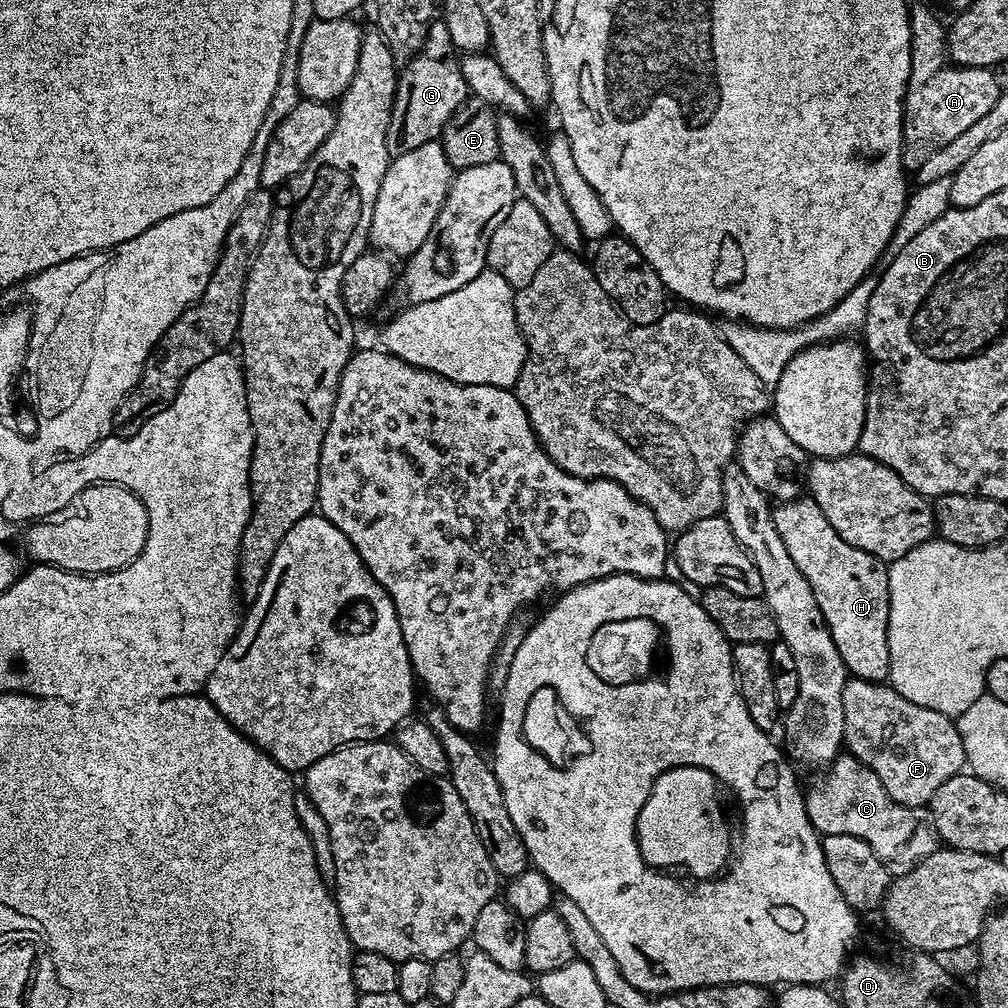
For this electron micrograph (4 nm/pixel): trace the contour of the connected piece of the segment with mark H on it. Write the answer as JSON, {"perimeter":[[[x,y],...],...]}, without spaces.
{"perimeter":[[[788,498],[777,504],[780,505],[772,508],[774,526],[782,537],[782,542],[786,542],[786,550],[790,550],[794,566],[798,566],[806,582],[810,582],[810,590],[814,590],[814,598],[824,616],[825,624],[828,625],[828,632],[834,638],[834,646],[838,646],[838,654],[842,654],[842,662],[857,680],[887,681],[890,662],[888,564],[876,556],[866,554],[866,550],[858,550],[858,546],[850,546],[850,542],[842,542],[834,526],[826,522],[826,514],[822,514],[822,510],[818,510],[818,506],[810,498]]]}

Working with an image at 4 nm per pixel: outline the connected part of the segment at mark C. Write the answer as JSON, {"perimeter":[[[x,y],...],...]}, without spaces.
{"perimeter":[[[841,754],[823,769],[812,780],[812,785],[807,785],[804,792],[804,805],[808,821],[814,825],[821,837],[834,834],[850,834],[854,838],[862,838],[878,854],[878,862],[886,866],[886,870],[893,876],[901,876],[910,870],[919,860],[925,860],[930,854],[934,854],[938,847],[936,828],[932,825],[929,813],[924,808],[907,808],[901,804],[895,804],[886,794],[882,782],[878,782],[878,774],[870,770],[861,760],[857,760],[851,754]]]}

